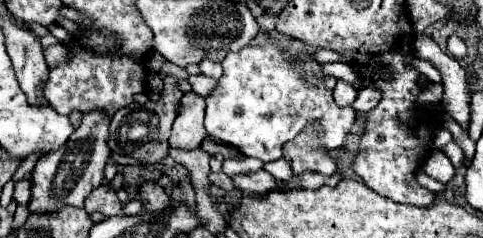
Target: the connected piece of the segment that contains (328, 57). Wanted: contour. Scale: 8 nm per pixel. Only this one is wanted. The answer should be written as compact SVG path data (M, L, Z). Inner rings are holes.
M317 49L317 51L315 51L315 61L319 61L319 63L343 61L343 63L345 63L345 59L343 59L339 53L335 53L335 51L327 51L327 49Z

